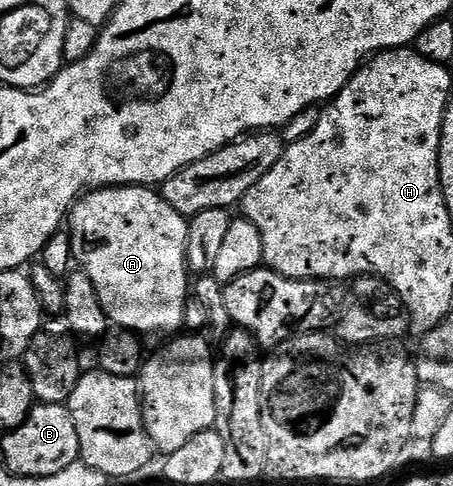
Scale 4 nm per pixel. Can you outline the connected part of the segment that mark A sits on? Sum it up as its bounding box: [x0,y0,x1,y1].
[68,185,192,337]

